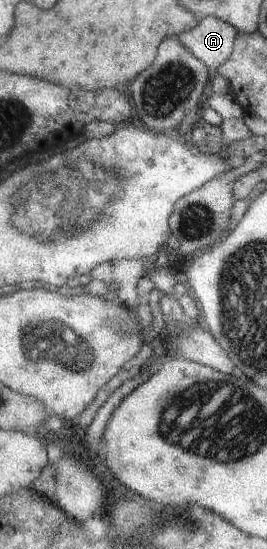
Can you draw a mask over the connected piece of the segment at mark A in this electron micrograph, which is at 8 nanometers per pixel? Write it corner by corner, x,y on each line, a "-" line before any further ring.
204,18
194,30
184,32
180,38
196,58
216,70
233,55
238,35
238,30
227,22

